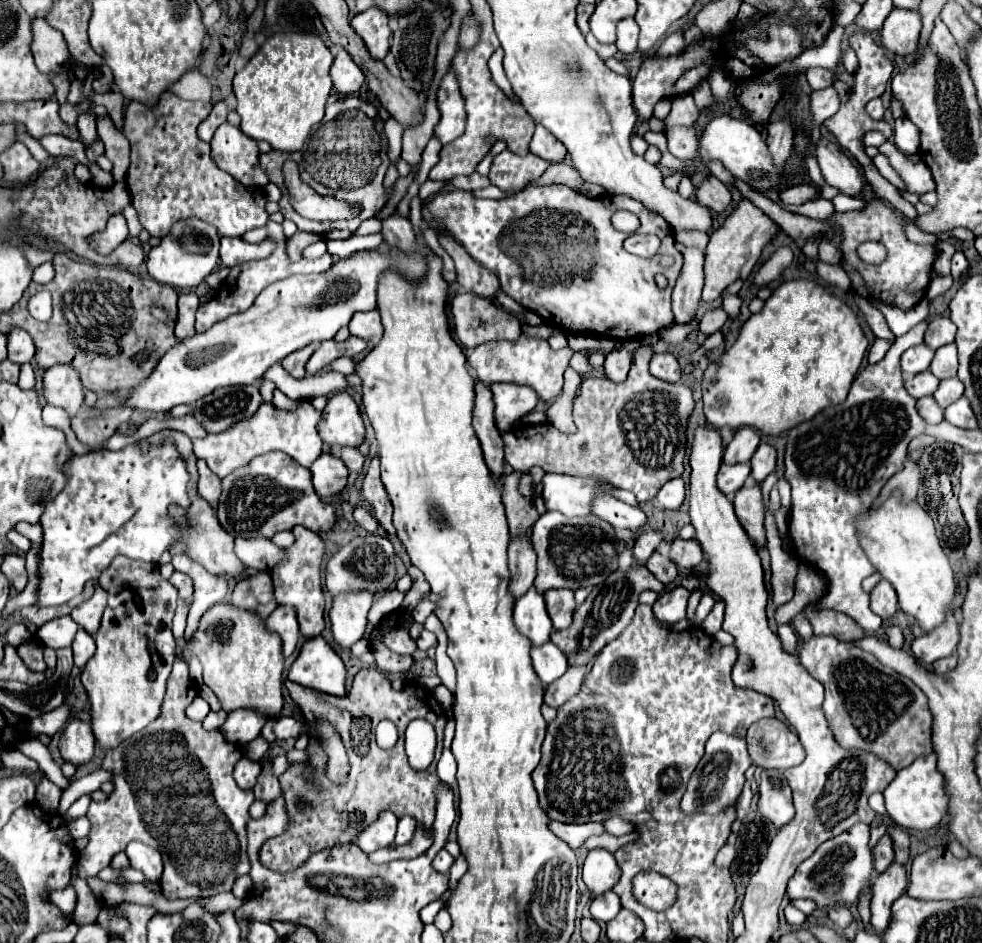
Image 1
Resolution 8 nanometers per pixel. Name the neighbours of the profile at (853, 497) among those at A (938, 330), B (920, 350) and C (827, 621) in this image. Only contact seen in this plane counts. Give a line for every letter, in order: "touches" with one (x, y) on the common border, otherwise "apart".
A: touches (925, 331)
B: touches (901, 355)
C: touches (845, 614)

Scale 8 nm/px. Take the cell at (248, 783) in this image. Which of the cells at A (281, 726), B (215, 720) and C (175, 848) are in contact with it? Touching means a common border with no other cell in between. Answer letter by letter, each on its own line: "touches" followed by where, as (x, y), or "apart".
A: apart
B: apart
C: touches (235, 779)

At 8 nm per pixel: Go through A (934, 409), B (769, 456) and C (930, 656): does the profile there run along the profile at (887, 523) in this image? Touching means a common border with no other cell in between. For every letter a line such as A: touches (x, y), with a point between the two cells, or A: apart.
A: apart
B: apart
C: touches (936, 629)

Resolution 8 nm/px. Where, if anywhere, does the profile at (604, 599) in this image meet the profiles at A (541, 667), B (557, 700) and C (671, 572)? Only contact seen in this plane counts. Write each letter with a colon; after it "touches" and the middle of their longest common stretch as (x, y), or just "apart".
A: touches (560, 650)
B: touches (578, 665)
C: touches (655, 576)

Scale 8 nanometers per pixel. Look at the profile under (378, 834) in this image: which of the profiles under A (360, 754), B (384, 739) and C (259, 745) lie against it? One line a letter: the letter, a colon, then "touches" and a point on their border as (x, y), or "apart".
A: touches (376, 818)
B: apart
C: apart

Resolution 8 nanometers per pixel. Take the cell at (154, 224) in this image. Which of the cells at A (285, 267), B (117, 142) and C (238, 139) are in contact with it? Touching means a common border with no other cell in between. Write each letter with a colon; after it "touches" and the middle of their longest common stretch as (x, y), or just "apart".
A: touches (254, 228)
B: touches (129, 155)
C: touches (228, 172)

